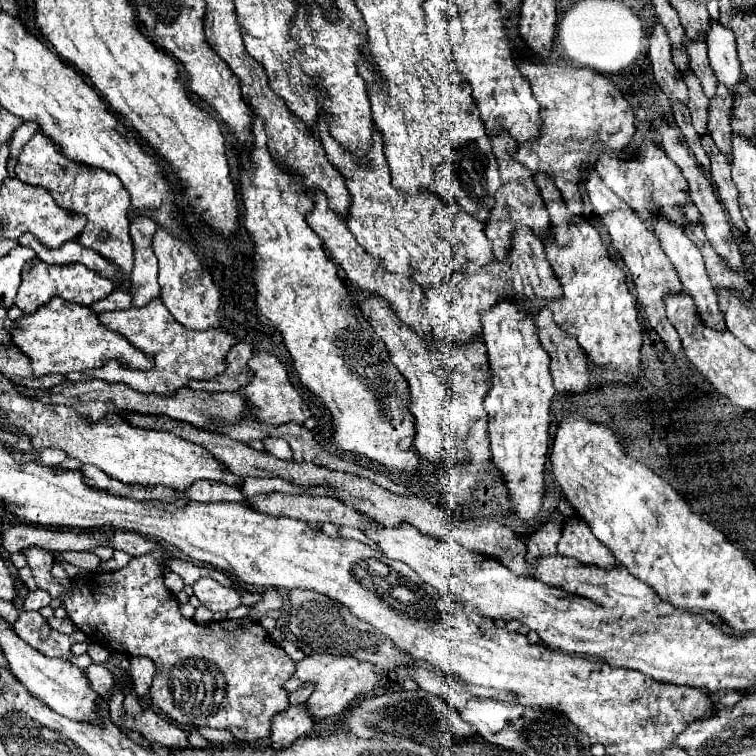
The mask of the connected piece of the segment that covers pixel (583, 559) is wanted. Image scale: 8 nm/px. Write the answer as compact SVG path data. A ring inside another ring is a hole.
M569 520L565 524L557 550L561 556L575 558L583 566L597 566L601 570L611 570L617 566L609 548L605 548L581 520Z

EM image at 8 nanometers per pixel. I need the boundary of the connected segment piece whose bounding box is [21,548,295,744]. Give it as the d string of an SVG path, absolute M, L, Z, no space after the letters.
M25 548L21 554L25 554L27 566L33 570L37 588L49 592L51 598L61 598L61 606L67 610L69 618L93 644L103 644L107 650L115 650L125 656L147 656L155 662L157 670L149 694L153 706L169 720L183 726L189 724L197 728L229 730L235 738L253 744L269 738L271 718L289 708L283 682L295 672L291 658L275 642L271 642L261 624L249 618L211 624L195 624L193 620L183 618L177 610L177 598L163 584L167 556L161 550L131 558L125 568L115 572L93 572L75 578L71 580L71 588L63 588L51 576L51 552L43 548Z

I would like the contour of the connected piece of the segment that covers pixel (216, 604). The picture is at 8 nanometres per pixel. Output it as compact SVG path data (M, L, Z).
M201 578L193 584L195 596L199 602L211 612L229 612L241 604L239 592L233 588L225 588L211 578Z

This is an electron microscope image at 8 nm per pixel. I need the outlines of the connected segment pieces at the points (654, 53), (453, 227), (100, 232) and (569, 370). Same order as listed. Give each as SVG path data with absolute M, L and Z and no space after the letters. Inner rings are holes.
M661 24L655 26L653 36L651 36L651 46L649 46L649 56L651 56L651 64L653 64L653 74L657 84L661 86L661 90L667 94L669 102L681 102L683 106L687 106L689 100L689 92L687 86L679 74L679 70L673 64L673 56L671 56L671 44L669 40L661 40Z
M321 124L321 142L329 162L341 172L351 194L347 228L385 272L405 274L423 290L427 290L447 284L451 274L461 266L465 268L469 262L479 266L493 262L495 256L491 252L491 244L487 242L483 226L473 220L473 216L461 212L461 208L445 204L439 196L433 196L427 190L421 190L415 196L405 196L393 188L379 130L373 134L367 166L357 164L349 152L345 154L345 148L337 146L333 136L325 132L325 124Z
M35 132L35 136L25 144L17 160L15 172L21 182L31 186L41 186L47 192L51 192L57 206L61 206L63 210L71 214L77 212L87 218L87 224L79 234L77 242L85 248L99 252L109 262L113 262L123 272L119 286L129 288L131 270L133 270L133 244L129 236L129 218L127 218L129 192L123 188L121 180L97 168L83 168L79 164L73 164L71 160L65 160L65 156L57 152L57 146L47 136L41 136L41 132Z
M549 308L535 318L541 346L551 358L551 376L557 394L585 394L591 388L587 372L587 356L581 352L577 340L553 324Z

